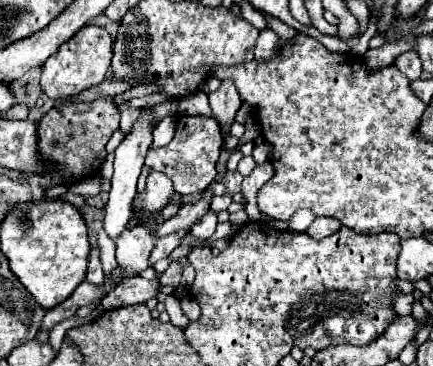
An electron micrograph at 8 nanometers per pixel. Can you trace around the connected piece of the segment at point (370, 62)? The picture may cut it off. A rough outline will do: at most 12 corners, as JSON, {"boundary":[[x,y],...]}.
{"boundary":[[390,41],[368,49],[364,59],[370,71],[388,67],[396,55],[416,49],[404,41]]}

